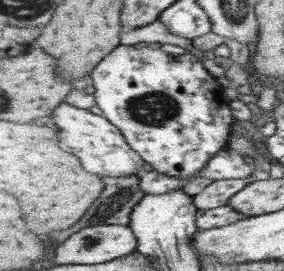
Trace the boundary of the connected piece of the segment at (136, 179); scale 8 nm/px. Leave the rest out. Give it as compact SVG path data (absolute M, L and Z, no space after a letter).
M140 174L132 176L103 177L105 181L105 191L102 192L100 199L96 200L90 212L74 226L62 232L52 232L52 240L56 244L62 244L64 240L70 238L70 234L76 234L82 228L90 226L102 226L102 224L129 225L130 216L134 212L134 206L140 204L145 192L140 188Z

